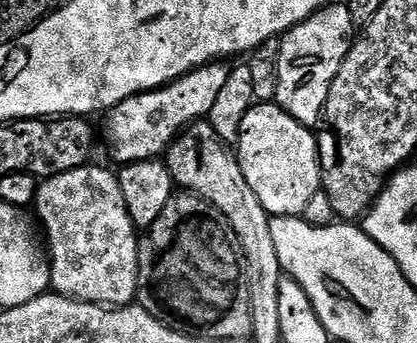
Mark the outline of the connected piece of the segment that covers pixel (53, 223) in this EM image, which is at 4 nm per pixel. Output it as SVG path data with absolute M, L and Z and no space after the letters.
M87 163L81 169L47 177L38 186L33 208L38 209L46 228L53 292L107 307L129 305L137 298L140 233L124 207L124 195L113 172Z

